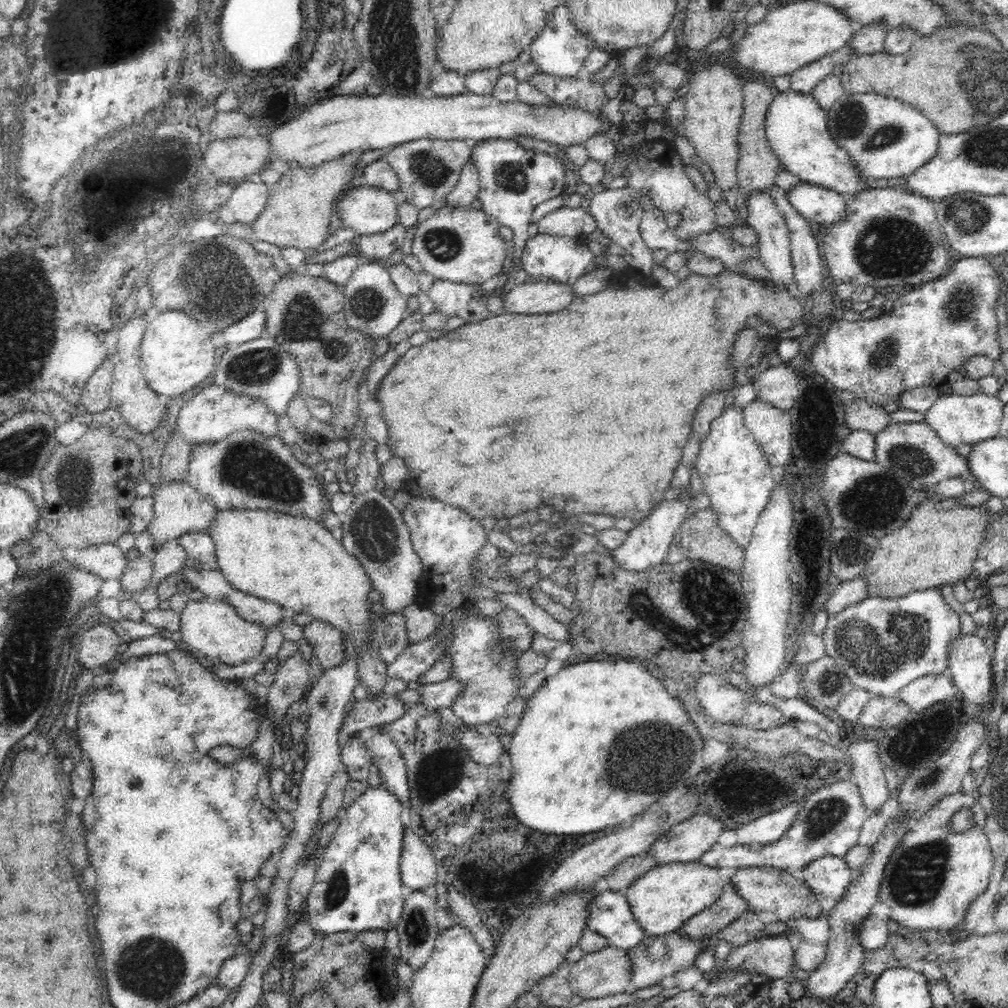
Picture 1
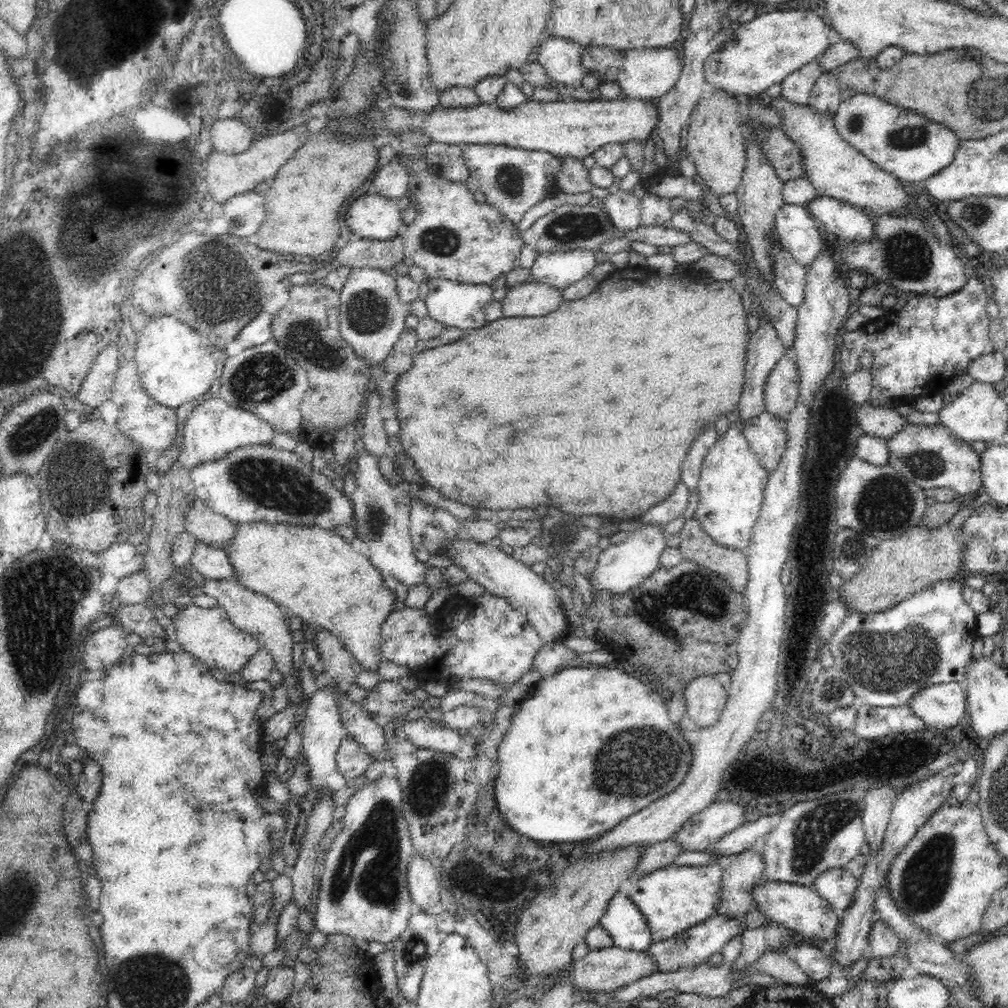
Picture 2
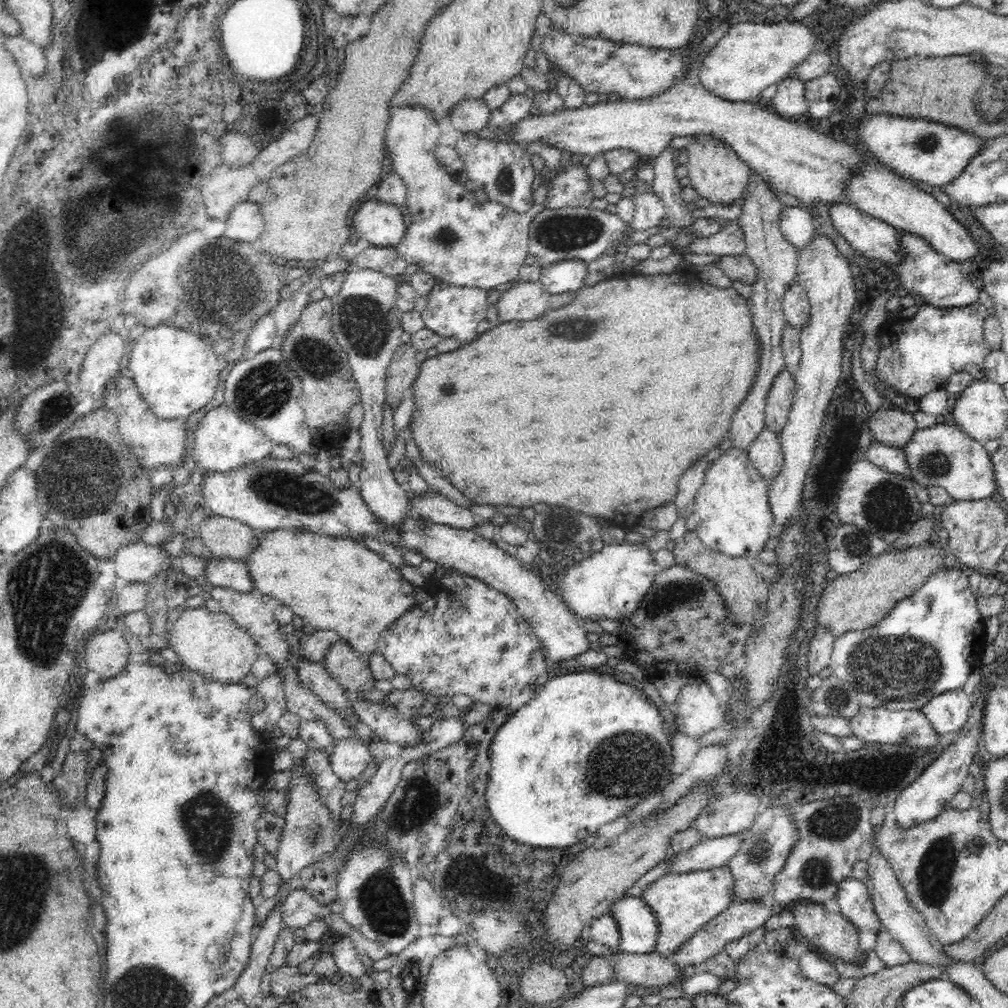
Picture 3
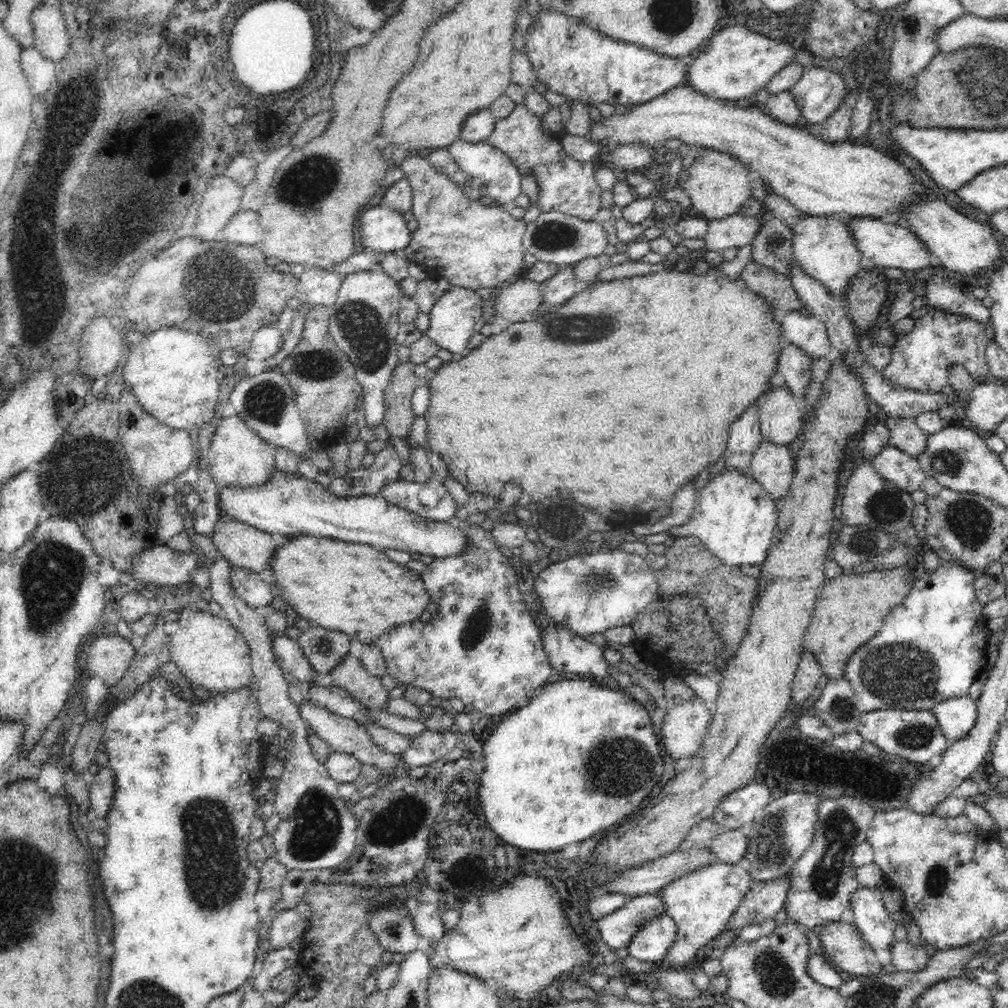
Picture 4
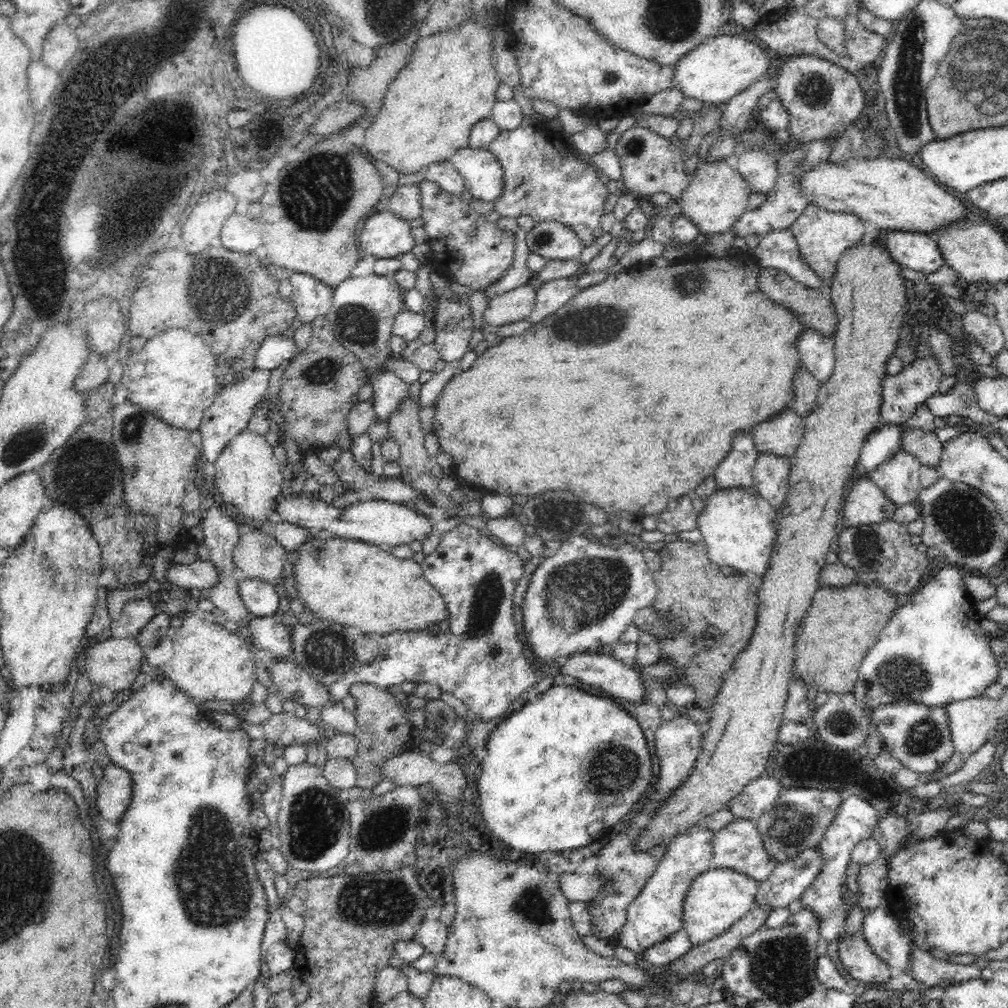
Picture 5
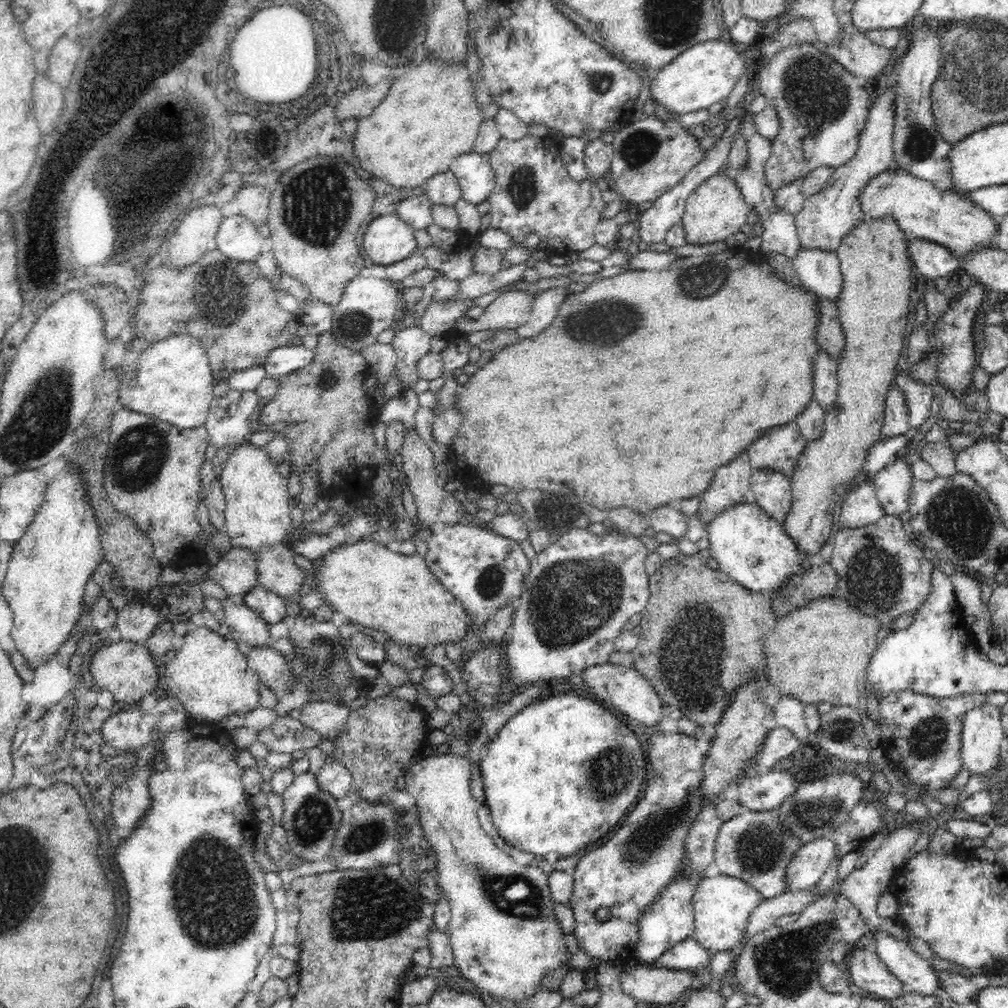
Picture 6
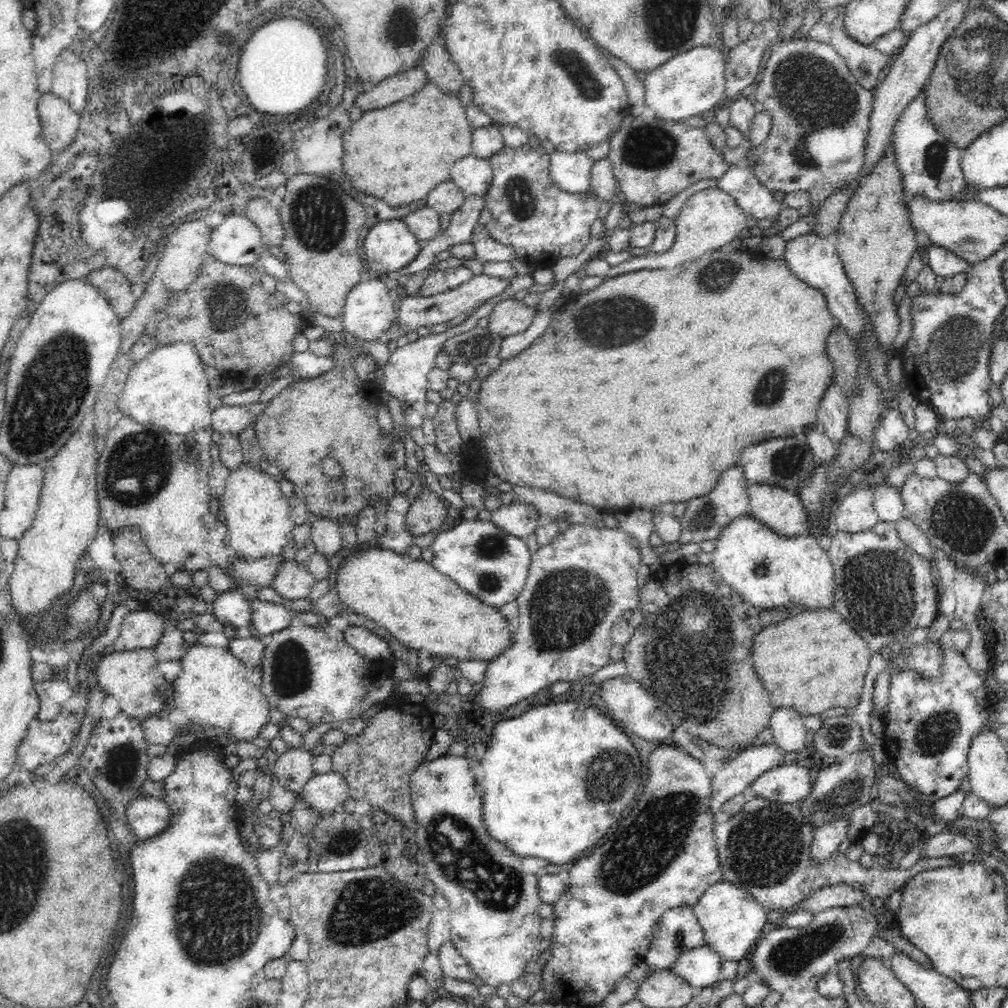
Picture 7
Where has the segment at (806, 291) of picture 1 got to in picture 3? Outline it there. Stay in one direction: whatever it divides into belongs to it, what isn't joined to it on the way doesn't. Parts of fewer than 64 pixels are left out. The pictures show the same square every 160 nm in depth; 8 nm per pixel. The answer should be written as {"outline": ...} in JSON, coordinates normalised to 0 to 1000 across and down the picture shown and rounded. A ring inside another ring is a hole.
{"outline":[[[778,204],[774,210],[773,220],[778,238],[781,238],[792,249],[802,240],[806,240],[811,230],[811,221],[802,209],[790,204]]]}

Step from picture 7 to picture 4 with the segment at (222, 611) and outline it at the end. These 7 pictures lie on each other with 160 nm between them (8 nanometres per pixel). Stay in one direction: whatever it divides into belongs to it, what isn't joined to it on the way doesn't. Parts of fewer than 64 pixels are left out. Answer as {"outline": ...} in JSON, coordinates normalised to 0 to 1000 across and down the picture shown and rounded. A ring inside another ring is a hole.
{"outline":[[[274,629],[270,635],[270,644],[274,658],[278,660],[285,677],[292,675],[295,678],[312,679],[315,668],[310,665],[306,653],[301,650],[298,640],[284,632],[282,629]]]}

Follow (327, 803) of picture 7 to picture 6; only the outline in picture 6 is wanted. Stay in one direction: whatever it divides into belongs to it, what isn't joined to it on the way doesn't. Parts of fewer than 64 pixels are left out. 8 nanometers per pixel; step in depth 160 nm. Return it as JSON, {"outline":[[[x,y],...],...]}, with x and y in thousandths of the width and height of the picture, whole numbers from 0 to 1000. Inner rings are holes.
{"outline":[[[327,754],[321,757],[313,772],[317,784],[327,787],[334,793],[349,785],[349,768],[335,755]]]}

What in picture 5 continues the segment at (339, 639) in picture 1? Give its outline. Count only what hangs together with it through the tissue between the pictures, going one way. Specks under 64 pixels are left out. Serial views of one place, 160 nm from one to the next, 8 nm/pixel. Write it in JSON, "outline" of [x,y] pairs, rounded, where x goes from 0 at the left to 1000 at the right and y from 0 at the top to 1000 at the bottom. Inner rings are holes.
{"outline":[[[353,678],[347,681],[346,688],[353,692],[354,700],[353,720],[350,726],[355,733],[355,748],[349,754],[354,765],[353,780],[359,782],[362,788],[367,788],[369,783],[377,776],[377,760],[381,753],[407,746],[407,735],[410,718],[404,712],[404,704],[395,696],[391,688],[384,684],[375,683],[367,678]]]}

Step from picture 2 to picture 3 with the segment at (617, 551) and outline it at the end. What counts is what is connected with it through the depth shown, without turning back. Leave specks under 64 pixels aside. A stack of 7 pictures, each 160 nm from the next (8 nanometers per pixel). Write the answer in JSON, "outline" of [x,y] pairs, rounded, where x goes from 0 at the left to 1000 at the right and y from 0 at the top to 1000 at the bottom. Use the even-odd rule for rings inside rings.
{"outline":[[[641,535],[632,539],[617,537],[601,540],[594,548],[588,549],[562,567],[544,572],[546,580],[577,619],[582,616],[593,617],[595,611],[615,617],[633,603],[655,567],[648,548],[642,544],[640,537]]]}

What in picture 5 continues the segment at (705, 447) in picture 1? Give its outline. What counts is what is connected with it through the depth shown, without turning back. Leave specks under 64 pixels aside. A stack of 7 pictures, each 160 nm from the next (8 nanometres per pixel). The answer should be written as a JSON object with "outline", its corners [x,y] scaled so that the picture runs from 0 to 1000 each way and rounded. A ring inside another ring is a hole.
{"outline":[[[747,481],[744,484],[710,485],[703,494],[699,495],[698,499],[698,506],[694,512],[691,512],[691,525],[696,529],[696,537],[706,558],[714,563],[726,563],[734,570],[745,567],[756,572],[760,569],[760,565],[764,562],[766,548],[768,548],[771,506],[753,491]]]}

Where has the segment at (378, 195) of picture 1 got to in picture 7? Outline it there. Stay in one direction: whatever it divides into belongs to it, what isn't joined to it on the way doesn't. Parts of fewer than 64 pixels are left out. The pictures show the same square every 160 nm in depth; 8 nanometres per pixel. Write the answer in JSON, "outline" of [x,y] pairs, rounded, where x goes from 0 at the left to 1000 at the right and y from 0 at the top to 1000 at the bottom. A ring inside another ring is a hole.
{"outline":[[[400,217],[378,218],[367,226],[358,246],[364,270],[385,272],[401,266],[419,243]]]}

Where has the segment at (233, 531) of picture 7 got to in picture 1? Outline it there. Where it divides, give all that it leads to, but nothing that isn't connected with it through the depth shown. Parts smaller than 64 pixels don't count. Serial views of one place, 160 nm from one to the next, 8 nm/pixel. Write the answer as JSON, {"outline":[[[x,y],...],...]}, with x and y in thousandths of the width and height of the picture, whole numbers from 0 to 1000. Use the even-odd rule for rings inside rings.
{"outline":[[[213,379],[181,402],[176,415],[176,425],[190,443],[215,439],[235,427],[252,428],[267,434],[276,431],[275,413],[262,399],[254,394],[232,391]]]}

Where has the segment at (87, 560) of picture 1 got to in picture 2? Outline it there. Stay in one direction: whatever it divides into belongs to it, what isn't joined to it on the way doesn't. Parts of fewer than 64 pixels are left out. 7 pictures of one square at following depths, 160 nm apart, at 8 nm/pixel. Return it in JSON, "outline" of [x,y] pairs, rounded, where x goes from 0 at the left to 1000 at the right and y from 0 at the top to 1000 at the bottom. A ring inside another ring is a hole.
{"outline":[[[127,538],[110,540],[97,549],[97,554],[99,554],[99,567],[113,569],[115,573],[143,566],[145,562],[145,552],[137,549],[135,543]]]}

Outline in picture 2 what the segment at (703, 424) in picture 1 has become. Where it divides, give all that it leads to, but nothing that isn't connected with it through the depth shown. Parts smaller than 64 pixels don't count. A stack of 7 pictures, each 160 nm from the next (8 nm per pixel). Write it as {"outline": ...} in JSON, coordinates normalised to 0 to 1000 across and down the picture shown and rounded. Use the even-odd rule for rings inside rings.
{"outline":[[[702,421],[702,423],[696,427],[696,431],[688,437],[685,448],[683,448],[681,454],[679,454],[679,460],[677,460],[676,466],[676,477],[686,486],[686,490],[693,480],[698,453],[712,434],[709,421]]]}

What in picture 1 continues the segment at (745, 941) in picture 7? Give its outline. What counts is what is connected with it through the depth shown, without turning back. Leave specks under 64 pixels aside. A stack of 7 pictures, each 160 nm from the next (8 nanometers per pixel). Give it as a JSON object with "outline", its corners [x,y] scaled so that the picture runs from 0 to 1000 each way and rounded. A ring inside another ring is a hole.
{"outline":[[[692,854],[651,858],[632,871],[619,886],[629,911],[643,929],[671,925],[685,910],[706,899],[716,889],[724,864],[704,861]]]}

